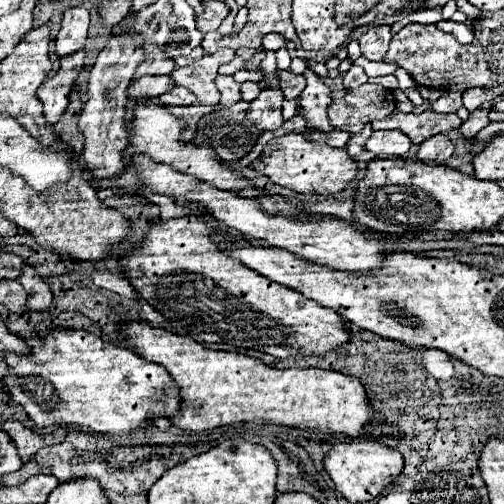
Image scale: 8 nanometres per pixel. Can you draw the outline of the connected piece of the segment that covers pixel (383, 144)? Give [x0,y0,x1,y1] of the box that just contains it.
[365,131,411,157]

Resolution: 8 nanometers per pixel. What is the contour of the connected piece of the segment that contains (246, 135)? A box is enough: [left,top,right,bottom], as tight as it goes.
[193,101,263,161]

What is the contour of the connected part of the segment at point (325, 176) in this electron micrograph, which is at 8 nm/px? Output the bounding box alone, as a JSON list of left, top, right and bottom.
[251,133,357,195]

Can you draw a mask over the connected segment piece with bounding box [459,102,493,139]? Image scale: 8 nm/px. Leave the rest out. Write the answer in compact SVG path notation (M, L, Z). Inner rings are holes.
M484 102L480 107L475 109L475 111L469 115L469 119L459 127L461 133L463 133L467 139L473 139L473 137L483 129L483 127L489 125L490 121L488 114L492 108L492 102Z

